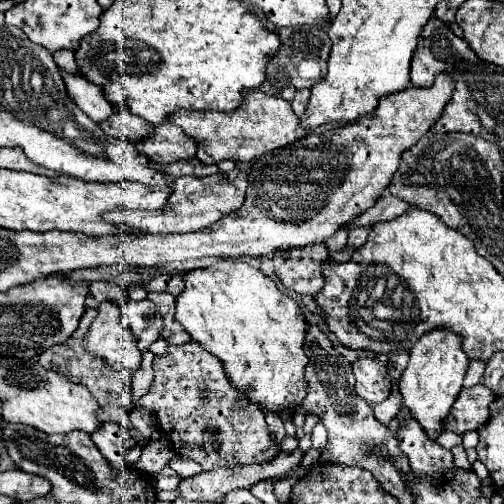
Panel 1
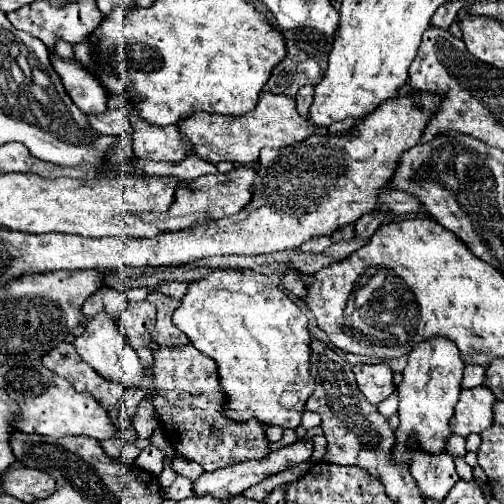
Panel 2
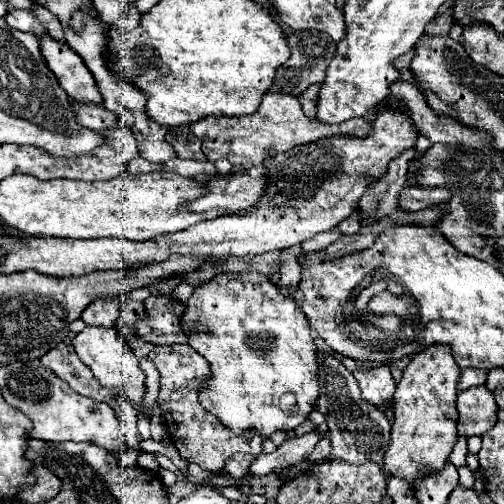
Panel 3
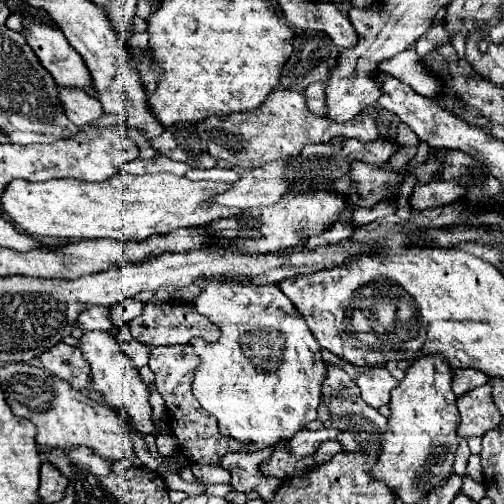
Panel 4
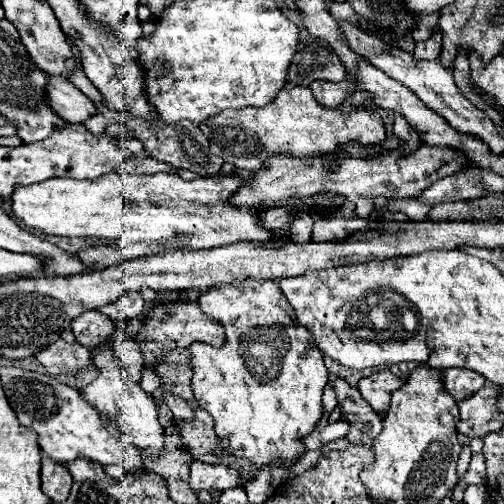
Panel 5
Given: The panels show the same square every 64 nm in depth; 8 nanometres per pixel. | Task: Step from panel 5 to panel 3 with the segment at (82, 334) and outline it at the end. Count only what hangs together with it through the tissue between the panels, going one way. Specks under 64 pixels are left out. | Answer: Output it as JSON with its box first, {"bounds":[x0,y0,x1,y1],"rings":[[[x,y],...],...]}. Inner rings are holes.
{"bounds":[82,300,122,326],"rings":[[[96,300],[96,304],[88,304],[88,308],[82,312],[82,320],[86,324],[98,324],[98,326],[114,326],[122,308],[120,300]]]}

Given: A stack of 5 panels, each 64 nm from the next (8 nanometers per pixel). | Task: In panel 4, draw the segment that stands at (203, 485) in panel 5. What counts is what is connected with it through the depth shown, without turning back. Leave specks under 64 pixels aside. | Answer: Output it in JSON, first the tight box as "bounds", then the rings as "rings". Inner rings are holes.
{"bounds":[194,466,230,484],"rings":[[[194,466],[194,476],[200,480],[200,482],[206,482],[206,484],[226,484],[230,482],[230,472],[228,470],[222,470],[218,466],[204,466],[206,470],[202,470],[202,466]]]}

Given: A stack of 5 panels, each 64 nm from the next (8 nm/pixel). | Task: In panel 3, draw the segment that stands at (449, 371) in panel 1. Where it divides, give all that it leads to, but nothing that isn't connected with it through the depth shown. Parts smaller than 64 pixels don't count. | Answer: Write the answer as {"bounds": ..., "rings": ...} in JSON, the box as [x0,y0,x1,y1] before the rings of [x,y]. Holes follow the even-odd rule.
{"bounds":[384,344,460,482],"rings":[[[440,344],[416,352],[404,370],[394,394],[394,424],[392,440],[384,456],[384,472],[412,482],[418,474],[434,472],[444,466],[456,434],[456,396],[460,382],[460,366],[452,360],[452,352]]]}

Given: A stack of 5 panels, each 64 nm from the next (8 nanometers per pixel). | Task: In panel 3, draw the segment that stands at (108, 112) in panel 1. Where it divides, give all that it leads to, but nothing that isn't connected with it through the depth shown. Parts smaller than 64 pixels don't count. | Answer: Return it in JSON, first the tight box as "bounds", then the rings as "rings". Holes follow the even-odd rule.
{"bounds":[40,36,102,106],"rings":[[[50,36],[40,38],[40,46],[48,68],[56,74],[60,86],[74,102],[102,106],[102,94],[96,86],[96,80],[76,52],[58,44]]]}

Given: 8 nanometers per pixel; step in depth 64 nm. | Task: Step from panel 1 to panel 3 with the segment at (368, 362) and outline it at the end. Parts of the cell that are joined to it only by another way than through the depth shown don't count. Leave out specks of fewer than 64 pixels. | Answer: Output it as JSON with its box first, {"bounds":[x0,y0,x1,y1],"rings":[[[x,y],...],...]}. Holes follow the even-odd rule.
{"bounds":[354,364,396,406],"rings":[[[386,364],[378,368],[358,368],[354,370],[354,378],[358,380],[362,398],[374,406],[382,406],[394,396],[396,382]]]}

